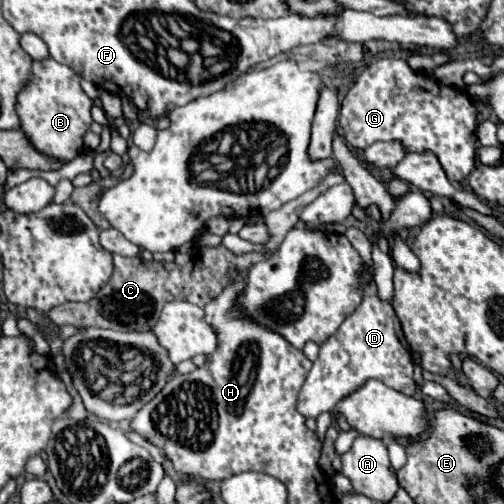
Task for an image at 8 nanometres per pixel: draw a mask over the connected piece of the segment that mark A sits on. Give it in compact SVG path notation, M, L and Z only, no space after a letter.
M360 435L354 439L350 451L342 455L342 469L340 469L350 481L356 493L362 493L374 501L388 503L396 493L398 493L398 481L396 481L396 471L390 465L388 459L388 449L380 439Z

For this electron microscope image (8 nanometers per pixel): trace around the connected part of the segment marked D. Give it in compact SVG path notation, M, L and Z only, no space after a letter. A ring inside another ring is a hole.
M374 281L364 289L364 299L356 311L346 317L340 329L320 347L320 355L314 361L306 383L298 395L298 411L304 417L318 417L324 411L332 411L334 405L356 391L366 379L378 379L384 385L404 393L414 395L414 365L410 359L410 347L404 339L400 321L390 303L380 301L376 295Z

